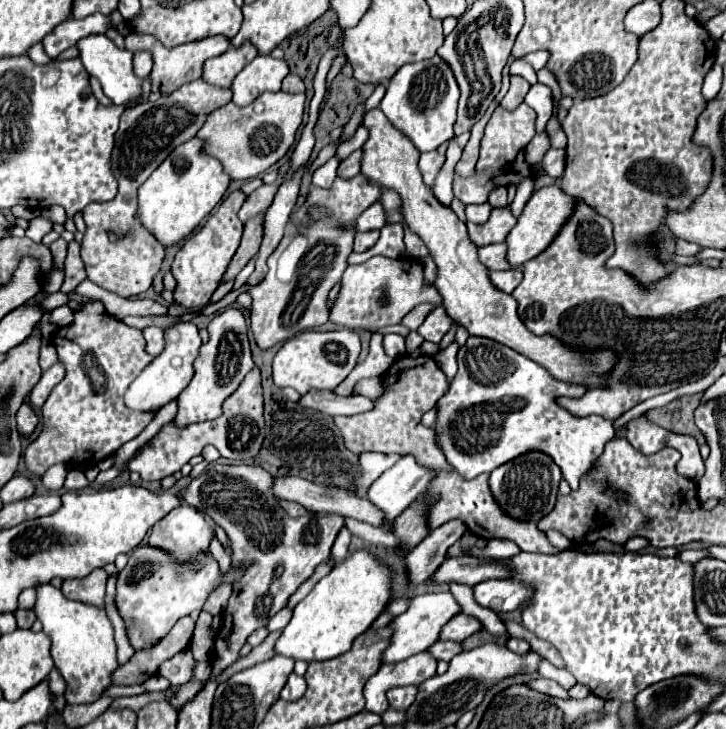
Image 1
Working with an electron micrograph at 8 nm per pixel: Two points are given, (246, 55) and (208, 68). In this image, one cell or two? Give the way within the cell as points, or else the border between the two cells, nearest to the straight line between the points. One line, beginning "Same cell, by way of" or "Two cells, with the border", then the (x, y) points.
Same cell, by way of (227, 62)

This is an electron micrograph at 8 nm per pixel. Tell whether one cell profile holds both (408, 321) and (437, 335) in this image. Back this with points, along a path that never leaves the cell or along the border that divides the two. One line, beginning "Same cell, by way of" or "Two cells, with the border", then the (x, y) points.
Two cells, with the border (417, 330), (423, 324), (423, 321), (425, 321), (426, 316), (434, 309), (434, 306)

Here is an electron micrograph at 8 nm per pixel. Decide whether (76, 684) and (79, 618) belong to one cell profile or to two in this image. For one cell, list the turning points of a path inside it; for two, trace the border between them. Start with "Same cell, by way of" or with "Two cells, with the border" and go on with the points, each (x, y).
Same cell, by way of (69, 677)

